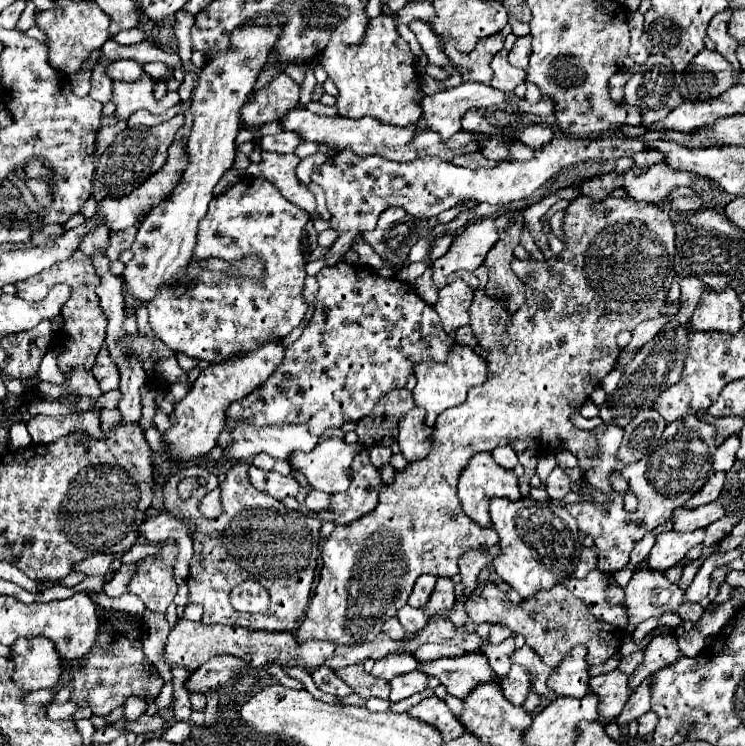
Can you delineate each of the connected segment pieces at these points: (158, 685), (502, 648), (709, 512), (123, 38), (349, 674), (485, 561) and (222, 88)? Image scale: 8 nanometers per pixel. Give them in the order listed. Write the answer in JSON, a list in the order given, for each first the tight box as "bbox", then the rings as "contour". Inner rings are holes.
[{"bbox":[64,611,164,717],"contour":[[[112,611],[108,619],[100,621],[100,635],[96,645],[90,649],[88,657],[78,661],[64,661],[64,669],[70,669],[74,665],[82,665],[82,671],[72,679],[72,701],[76,701],[78,707],[90,705],[92,713],[100,717],[106,717],[116,707],[122,707],[130,695],[156,697],[164,685],[162,677],[146,675],[146,657],[142,653],[142,629],[138,629],[138,625],[124,623],[118,611]]]},{"bbox":[482,635,514,679],"contour":[[[510,635],[508,639],[504,639],[500,645],[486,645],[482,651],[488,657],[488,663],[492,667],[492,671],[504,679],[506,673],[510,671],[510,655],[514,653],[514,637]]]},{"bbox":[674,501,726,531],"contour":[[[712,501],[698,509],[676,509],[674,511],[674,529],[678,531],[694,531],[710,525],[726,513],[726,505],[720,501]]]},{"bbox":[112,29,146,45],"contour":[[[128,29],[128,31],[122,31],[122,33],[114,35],[112,39],[118,41],[118,43],[122,43],[122,45],[134,45],[134,43],[144,41],[146,39],[146,33],[140,31],[140,29]]]},{"bbox":[334,665,390,699],"contour":[[[360,665],[342,667],[342,669],[334,671],[334,673],[340,675],[342,681],[346,681],[354,689],[354,693],[358,693],[364,699],[370,699],[370,697],[388,699],[390,683],[382,681],[382,677],[374,677],[372,673],[366,673],[364,667],[360,667]]]},{"bbox":[460,547,500,595],"contour":[[[494,547],[492,551],[468,551],[464,553],[464,557],[460,559],[460,577],[464,583],[464,595],[470,595],[470,591],[476,589],[478,585],[478,575],[484,567],[490,567],[494,557],[498,557],[500,547]]]},{"bbox":[122,17,282,301],"contour":[[[270,17],[272,29],[262,29],[254,25],[254,21],[244,23],[232,33],[232,45],[228,51],[208,61],[206,67],[198,75],[198,85],[192,97],[192,113],[194,125],[188,137],[188,151],[190,151],[190,165],[184,171],[184,179],[172,191],[168,201],[158,209],[152,209],[140,229],[136,233],[136,241],[132,245],[134,259],[126,265],[122,277],[134,295],[140,301],[150,301],[160,285],[166,285],[174,279],[178,269],[184,269],[194,253],[198,225],[202,217],[206,217],[206,209],[212,195],[214,185],[220,177],[234,165],[234,139],[240,129],[240,107],[244,105],[246,97],[254,91],[254,83],[258,79],[260,69],[268,61],[270,49],[278,39],[278,31],[282,25],[282,17]]]}]

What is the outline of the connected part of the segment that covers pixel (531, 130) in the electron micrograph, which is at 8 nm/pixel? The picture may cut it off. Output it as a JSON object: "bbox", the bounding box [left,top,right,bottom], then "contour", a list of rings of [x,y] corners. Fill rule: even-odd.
{"bbox":[516,125,554,149],"contour":[[[544,125],[526,127],[526,129],[520,131],[520,135],[516,135],[516,139],[520,139],[530,149],[538,149],[538,147],[546,145],[552,137],[554,137],[554,131],[550,127],[544,127]]]}

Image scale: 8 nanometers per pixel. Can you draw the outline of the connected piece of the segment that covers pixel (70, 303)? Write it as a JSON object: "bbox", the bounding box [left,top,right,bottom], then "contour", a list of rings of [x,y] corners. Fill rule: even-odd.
{"bbox":[16,251,106,375],"contour":[[[74,251],[66,261],[54,263],[50,269],[42,271],[40,275],[34,275],[26,281],[18,281],[16,289],[18,289],[18,297],[24,297],[26,301],[40,301],[46,297],[46,293],[52,289],[54,283],[64,283],[64,281],[72,287],[72,295],[66,301],[66,305],[62,307],[62,315],[68,321],[58,335],[60,341],[56,341],[56,337],[54,337],[54,345],[62,347],[62,353],[58,357],[58,367],[66,375],[72,367],[92,369],[94,359],[106,339],[106,317],[102,317],[102,307],[98,305],[98,295],[96,295],[98,275],[92,265],[92,259],[88,255],[84,255],[82,251]],[[64,335],[66,335],[66,345],[64,345]]]}

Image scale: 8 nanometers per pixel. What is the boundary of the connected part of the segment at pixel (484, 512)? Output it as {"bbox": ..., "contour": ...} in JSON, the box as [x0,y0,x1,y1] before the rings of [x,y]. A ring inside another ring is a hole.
{"bbox":[458,453,520,527],"contour":[[[478,453],[474,459],[470,459],[470,465],[462,471],[460,475],[460,483],[458,483],[458,497],[462,503],[464,513],[480,527],[492,527],[490,521],[490,513],[488,513],[488,505],[492,497],[506,497],[508,501],[518,501],[520,495],[520,487],[518,487],[518,477],[514,475],[514,471],[502,469],[494,459],[492,453]]]}

